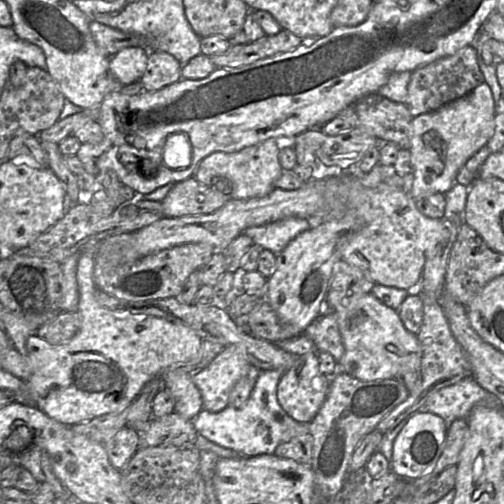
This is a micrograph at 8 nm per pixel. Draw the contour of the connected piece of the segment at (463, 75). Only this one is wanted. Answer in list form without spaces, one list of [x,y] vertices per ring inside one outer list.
[[[474,44],[465,46],[453,55],[437,59],[411,72],[408,84],[408,109],[413,118],[435,111],[470,93],[483,82],[485,79],[478,64],[477,49]]]

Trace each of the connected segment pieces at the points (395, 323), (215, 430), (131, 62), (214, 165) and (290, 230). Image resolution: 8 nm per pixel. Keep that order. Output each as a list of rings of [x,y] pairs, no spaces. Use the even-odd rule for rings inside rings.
[[[371,292],[333,312],[344,346],[344,355],[338,365],[341,370],[362,381],[396,378],[401,372],[420,370],[422,348],[417,335],[409,332],[397,310],[394,310]]]
[[[260,370],[250,397],[241,408],[229,404],[220,412],[203,409],[193,421],[197,433],[242,456],[272,455],[279,444],[309,433],[309,423],[295,421],[277,400],[277,385],[283,373],[280,370]]]
[[[133,46],[110,57],[109,70],[123,86],[141,81],[145,73],[150,50],[146,46]]]
[[[270,138],[237,152],[213,152],[200,162],[194,178],[206,186],[213,186],[217,181],[229,181],[230,197],[234,200],[266,196],[275,189],[274,183],[283,172],[279,162],[283,144],[281,139]]]
[[[289,217],[244,230],[255,244],[279,254],[299,233],[312,227],[309,219]]]

